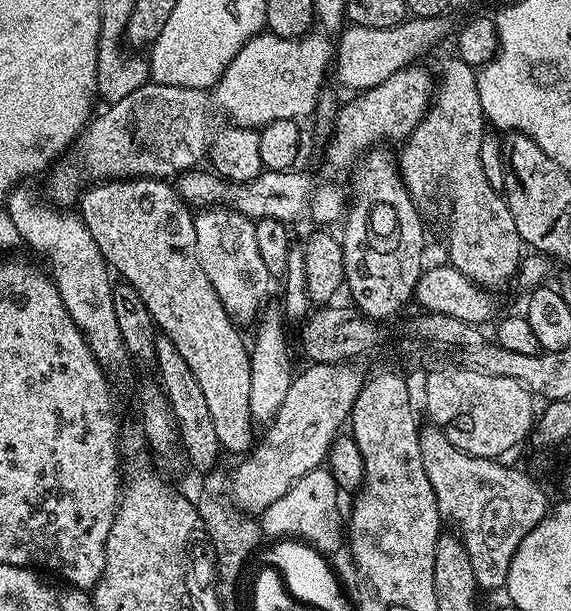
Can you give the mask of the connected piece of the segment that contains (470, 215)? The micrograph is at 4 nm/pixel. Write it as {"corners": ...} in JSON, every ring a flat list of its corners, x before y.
{"corners":[[452,57,444,61,439,75,437,71,437,90,431,100,431,108,417,129,413,129,413,133,407,136,402,144,403,152,398,152,397,162,403,183,412,199,431,199,438,187,447,191,447,255,451,258,448,259,450,266,472,279,479,287,496,289,518,276,519,264,525,258,525,244,521,233,517,233,517,225,513,221,513,213,509,213,506,198,489,185,481,169,479,150,485,139,485,120,476,78,476,68,469,66,464,59]]}

